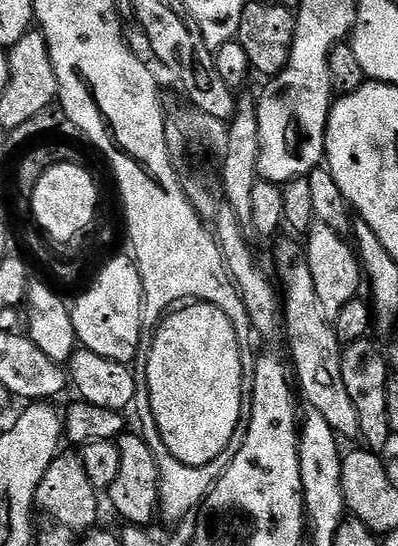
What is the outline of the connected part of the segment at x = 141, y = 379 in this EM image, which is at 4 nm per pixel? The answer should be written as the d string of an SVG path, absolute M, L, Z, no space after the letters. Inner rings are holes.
M138 362L133 365L134 381L136 382L136 394L134 395L133 407L138 408L138 420L142 423L140 435L145 440L147 446L152 450L152 454L158 463L158 491L159 491L159 511L168 521L176 522L186 517L193 509L194 511L209 496L210 489L214 487L215 481L222 476L227 466L231 462L231 457L227 453L222 453L213 462L200 467L192 467L174 458L168 446L164 444L160 430L157 428L157 420L152 410L152 402L149 401L148 378L146 377L145 363Z

